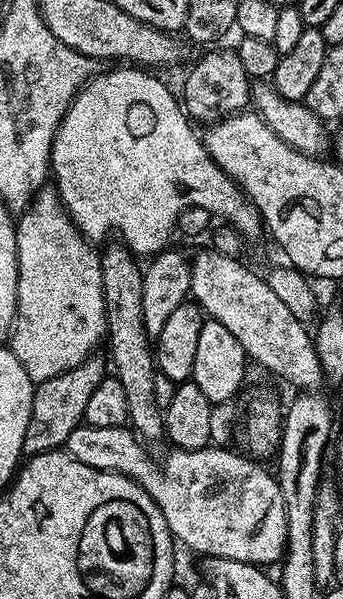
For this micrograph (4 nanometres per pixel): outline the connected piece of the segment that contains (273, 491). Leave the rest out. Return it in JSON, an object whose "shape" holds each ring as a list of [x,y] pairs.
{"shape":[[[84,422],[71,430],[71,438],[67,438],[64,447],[64,451],[83,462],[83,466],[130,476],[157,503],[174,541],[178,545],[186,544],[191,551],[198,552],[198,557],[218,556],[258,566],[270,566],[273,563],[276,565],[284,557],[287,542],[287,514],[283,506],[283,490],[279,490],[276,475],[270,469],[268,472],[264,463],[240,451],[228,452],[229,450],[225,446],[210,446],[199,450],[173,448],[162,458],[160,464],[149,453],[152,451],[128,427],[91,426]]]}

